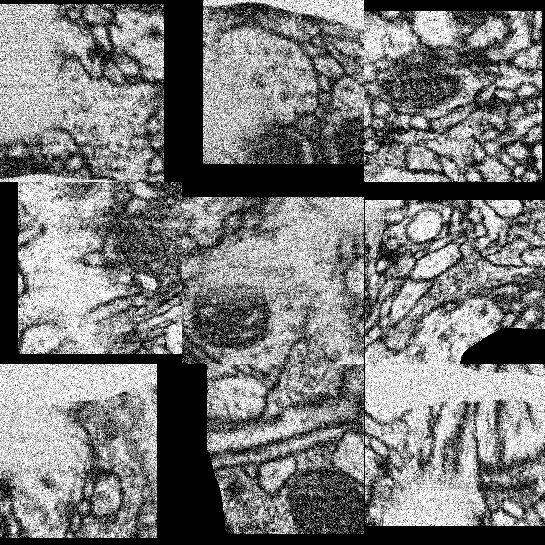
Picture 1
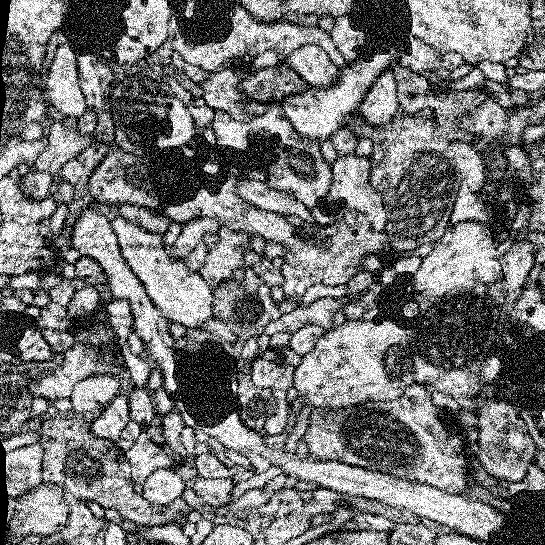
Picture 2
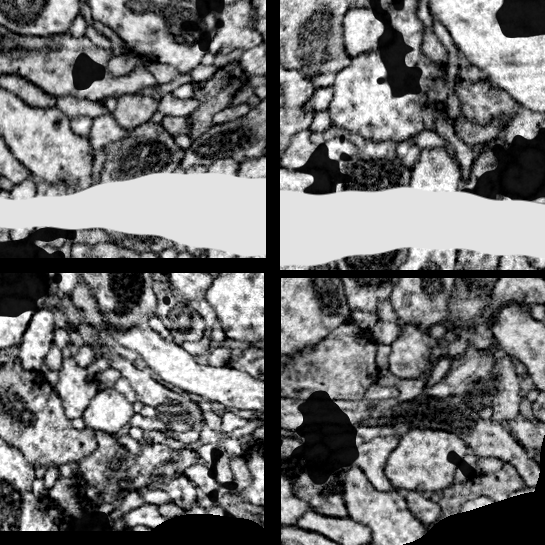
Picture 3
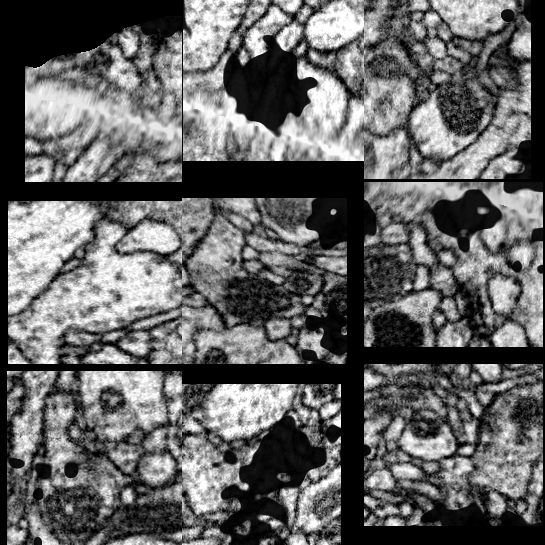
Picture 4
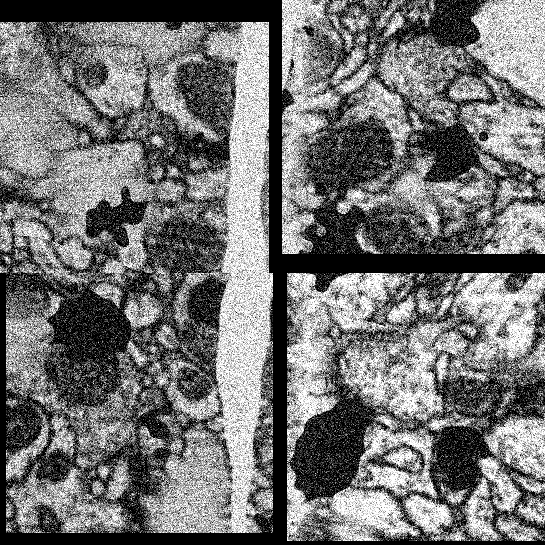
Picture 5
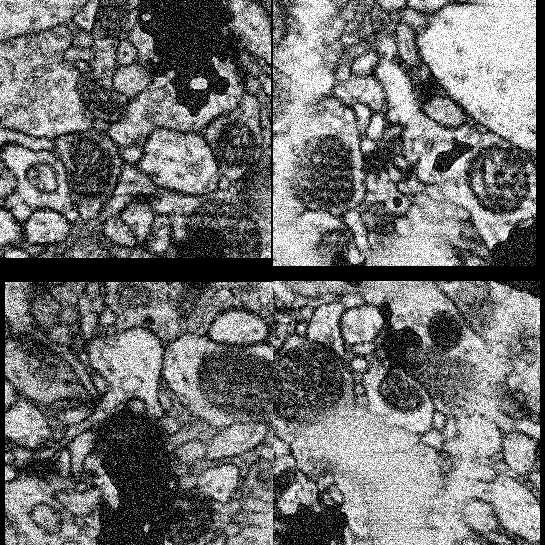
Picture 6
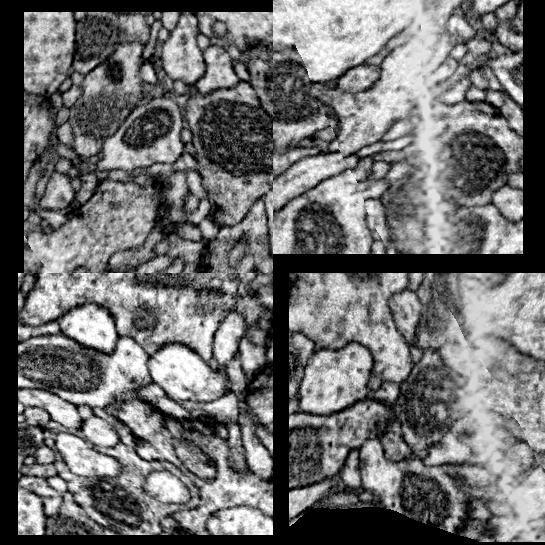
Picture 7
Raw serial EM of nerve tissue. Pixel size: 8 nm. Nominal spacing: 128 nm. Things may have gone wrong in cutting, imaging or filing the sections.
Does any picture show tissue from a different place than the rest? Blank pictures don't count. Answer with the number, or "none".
none

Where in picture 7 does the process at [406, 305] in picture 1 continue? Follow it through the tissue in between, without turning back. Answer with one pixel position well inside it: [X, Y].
[240, 150]

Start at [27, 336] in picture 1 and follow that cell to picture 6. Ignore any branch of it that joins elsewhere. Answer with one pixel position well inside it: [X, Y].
[45, 226]

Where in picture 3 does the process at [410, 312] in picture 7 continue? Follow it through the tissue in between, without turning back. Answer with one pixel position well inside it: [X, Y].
[411, 353]

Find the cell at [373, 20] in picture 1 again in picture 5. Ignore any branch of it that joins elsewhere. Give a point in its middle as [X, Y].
[199, 98]

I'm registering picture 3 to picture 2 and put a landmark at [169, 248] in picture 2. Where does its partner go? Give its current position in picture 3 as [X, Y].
[62, 134]

